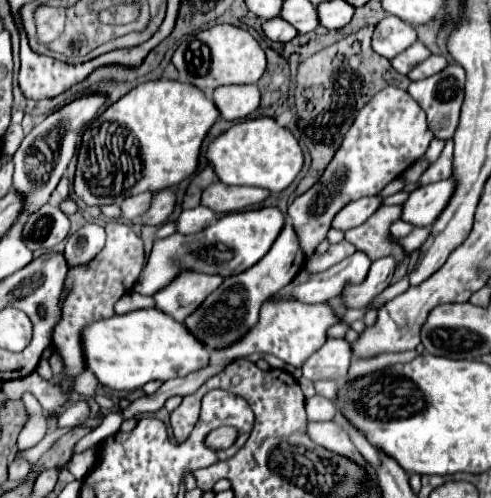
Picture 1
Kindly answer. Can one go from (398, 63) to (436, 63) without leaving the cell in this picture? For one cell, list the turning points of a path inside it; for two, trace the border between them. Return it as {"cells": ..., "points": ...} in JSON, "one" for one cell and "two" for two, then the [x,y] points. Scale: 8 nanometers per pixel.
{"cells":"two","points":[[407,75],[413,70],[413,67],[416,67],[417,65],[419,65],[419,63],[423,63],[423,61],[425,59],[428,59],[433,53]]}

